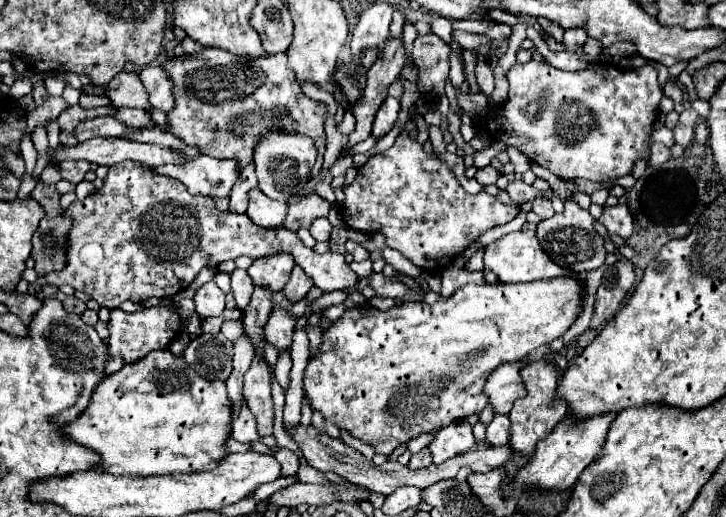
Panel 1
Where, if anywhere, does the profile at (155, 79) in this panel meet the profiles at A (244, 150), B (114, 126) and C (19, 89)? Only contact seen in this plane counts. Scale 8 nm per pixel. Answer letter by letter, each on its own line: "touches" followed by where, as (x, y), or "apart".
A: touches (172, 84)
B: apart
C: apart

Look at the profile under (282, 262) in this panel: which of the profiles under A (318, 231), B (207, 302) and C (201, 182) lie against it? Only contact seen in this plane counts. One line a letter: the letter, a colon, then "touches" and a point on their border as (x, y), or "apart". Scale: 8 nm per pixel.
A: apart
B: apart
C: apart

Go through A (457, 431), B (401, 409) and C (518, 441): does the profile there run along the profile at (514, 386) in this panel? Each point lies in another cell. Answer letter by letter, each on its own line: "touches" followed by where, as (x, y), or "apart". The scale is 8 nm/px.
A: apart
B: touches (493, 372)
C: touches (524, 388)

